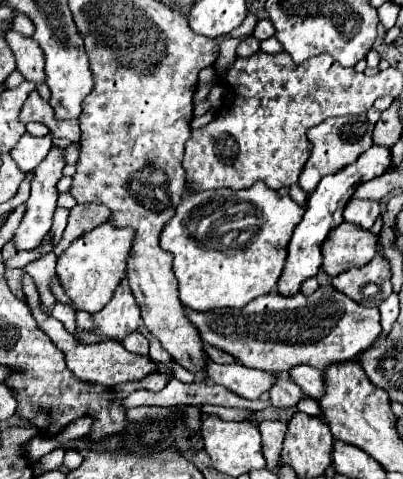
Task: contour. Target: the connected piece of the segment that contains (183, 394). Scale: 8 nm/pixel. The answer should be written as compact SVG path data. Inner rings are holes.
M172 379L160 393L150 393L144 389L138 389L130 393L124 401L124 407L138 407L138 405L158 405L158 407L174 407L174 405L226 405L232 408L245 408L252 411L263 410L272 406L270 400L261 401L242 399L236 393L228 391L222 385L214 383L204 383L204 381L194 381L190 385Z

